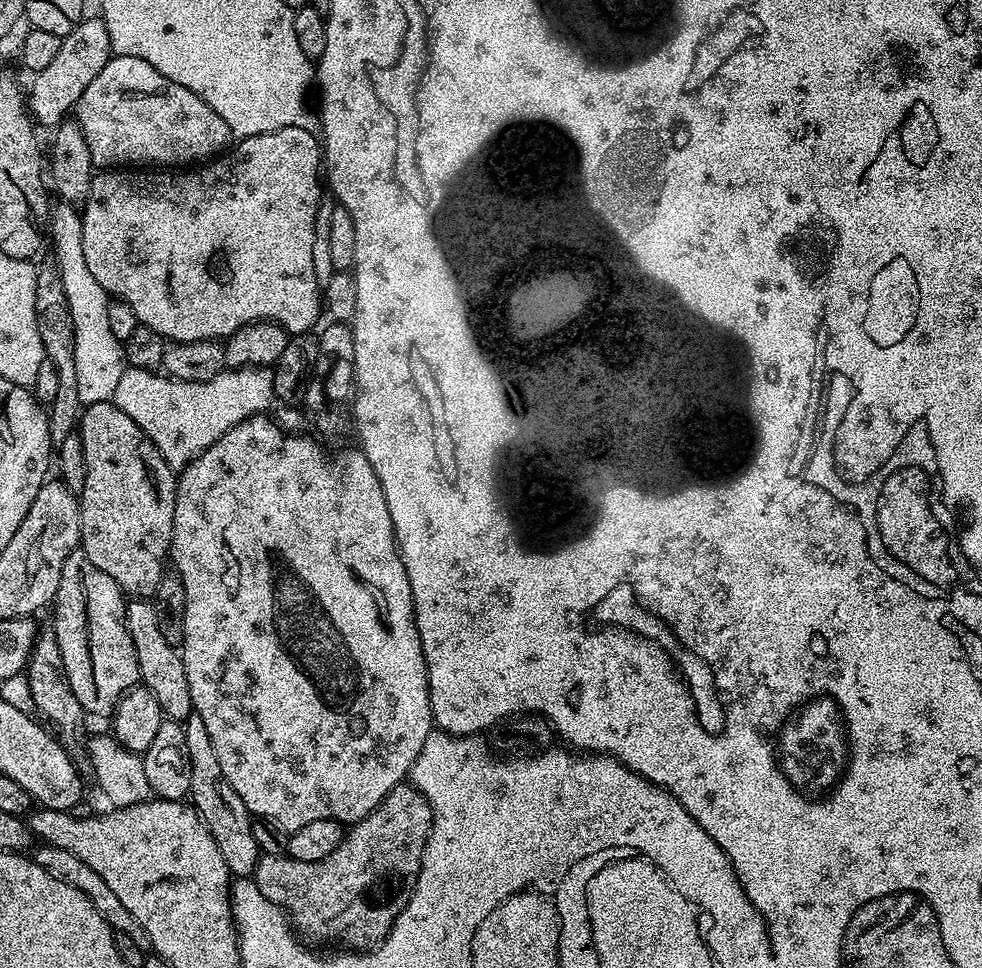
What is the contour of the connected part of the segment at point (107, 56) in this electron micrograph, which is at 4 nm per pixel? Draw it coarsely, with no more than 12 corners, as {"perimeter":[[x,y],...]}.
{"perimeter":[[103,19],[81,20],[31,77],[26,103],[52,130],[112,59]]}

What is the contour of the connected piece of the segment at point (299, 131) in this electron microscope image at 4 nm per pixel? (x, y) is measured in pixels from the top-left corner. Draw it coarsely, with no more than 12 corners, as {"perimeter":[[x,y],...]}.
{"perimeter":[[304,126],[100,170],[94,282],[165,341],[322,316]]}

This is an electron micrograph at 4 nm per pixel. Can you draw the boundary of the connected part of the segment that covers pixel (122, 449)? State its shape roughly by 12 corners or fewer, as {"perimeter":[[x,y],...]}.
{"perimeter":[[112,400],[78,421],[80,548],[155,597],[177,473]]}

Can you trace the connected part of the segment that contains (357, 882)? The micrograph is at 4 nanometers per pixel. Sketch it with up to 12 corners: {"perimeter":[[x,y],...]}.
{"perimeter":[[410,782],[322,862],[261,855],[258,890],[305,941],[388,937],[432,807]]}

